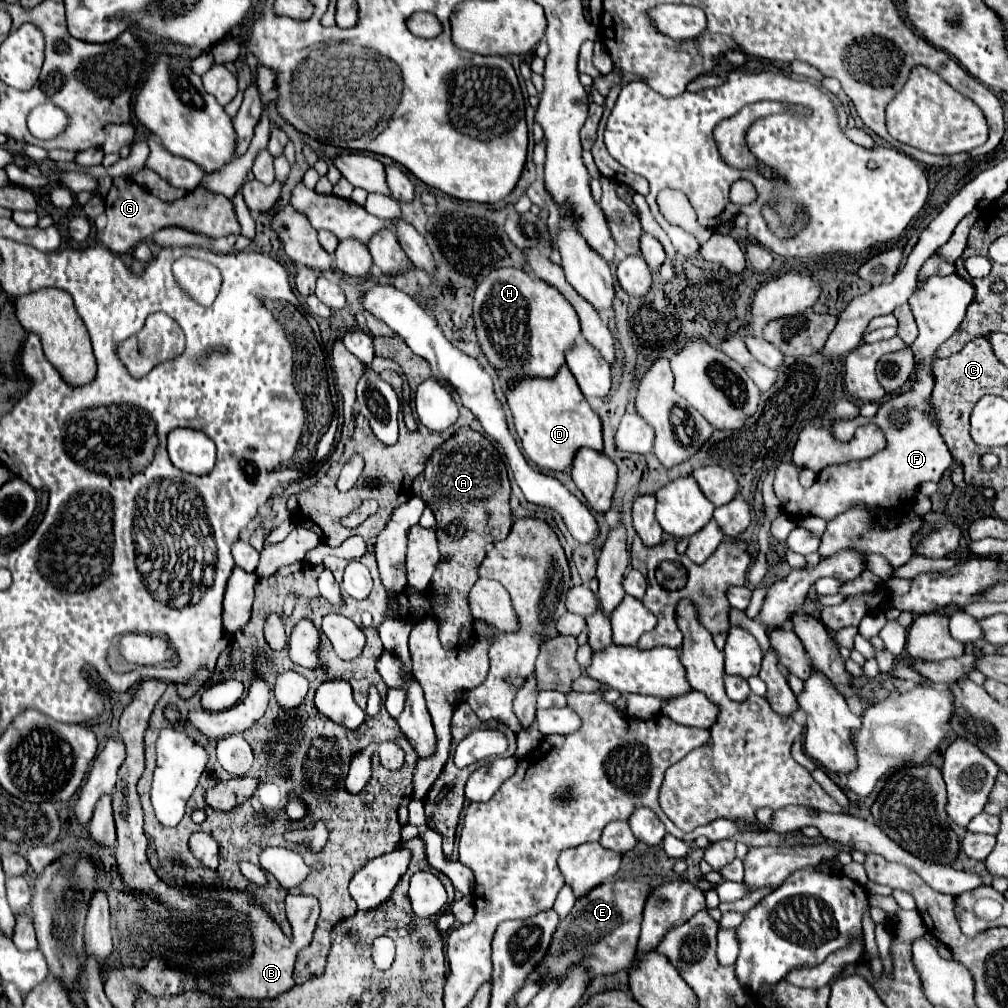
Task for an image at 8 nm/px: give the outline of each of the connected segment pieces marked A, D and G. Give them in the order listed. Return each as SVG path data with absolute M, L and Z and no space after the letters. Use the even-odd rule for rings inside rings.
M459 428L431 454L425 472L413 480L413 494L421 496L433 510L439 548L449 556L447 564L439 564L429 588L437 615L438 638L442 646L451 648L457 646L459 634L473 626L467 596L479 578L477 568L483 562L487 548L505 540L511 530L509 478L501 456L489 440L471 428ZM444 593L450 596L450 607L440 604Z
M561 366L553 380L521 380L521 384L505 388L505 396L513 412L523 450L527 458L539 468L567 472L581 448L603 452L601 420L591 410L585 396L581 396L581 390L577 388L577 382L573 380L569 368Z
M115 178L113 188L109 190L105 202L107 202L107 212L105 212L107 226L105 226L105 230L97 232L97 238L115 254L129 252L135 248L135 244L149 238L157 230L161 230L165 226L175 226L175 224L195 230L199 234L205 234L209 238L239 234L239 222L237 222L237 216L233 210L233 202L227 196L215 194L201 186L197 186L193 192L185 194L183 198L165 202L165 200L153 196L149 190L141 188L133 180Z

